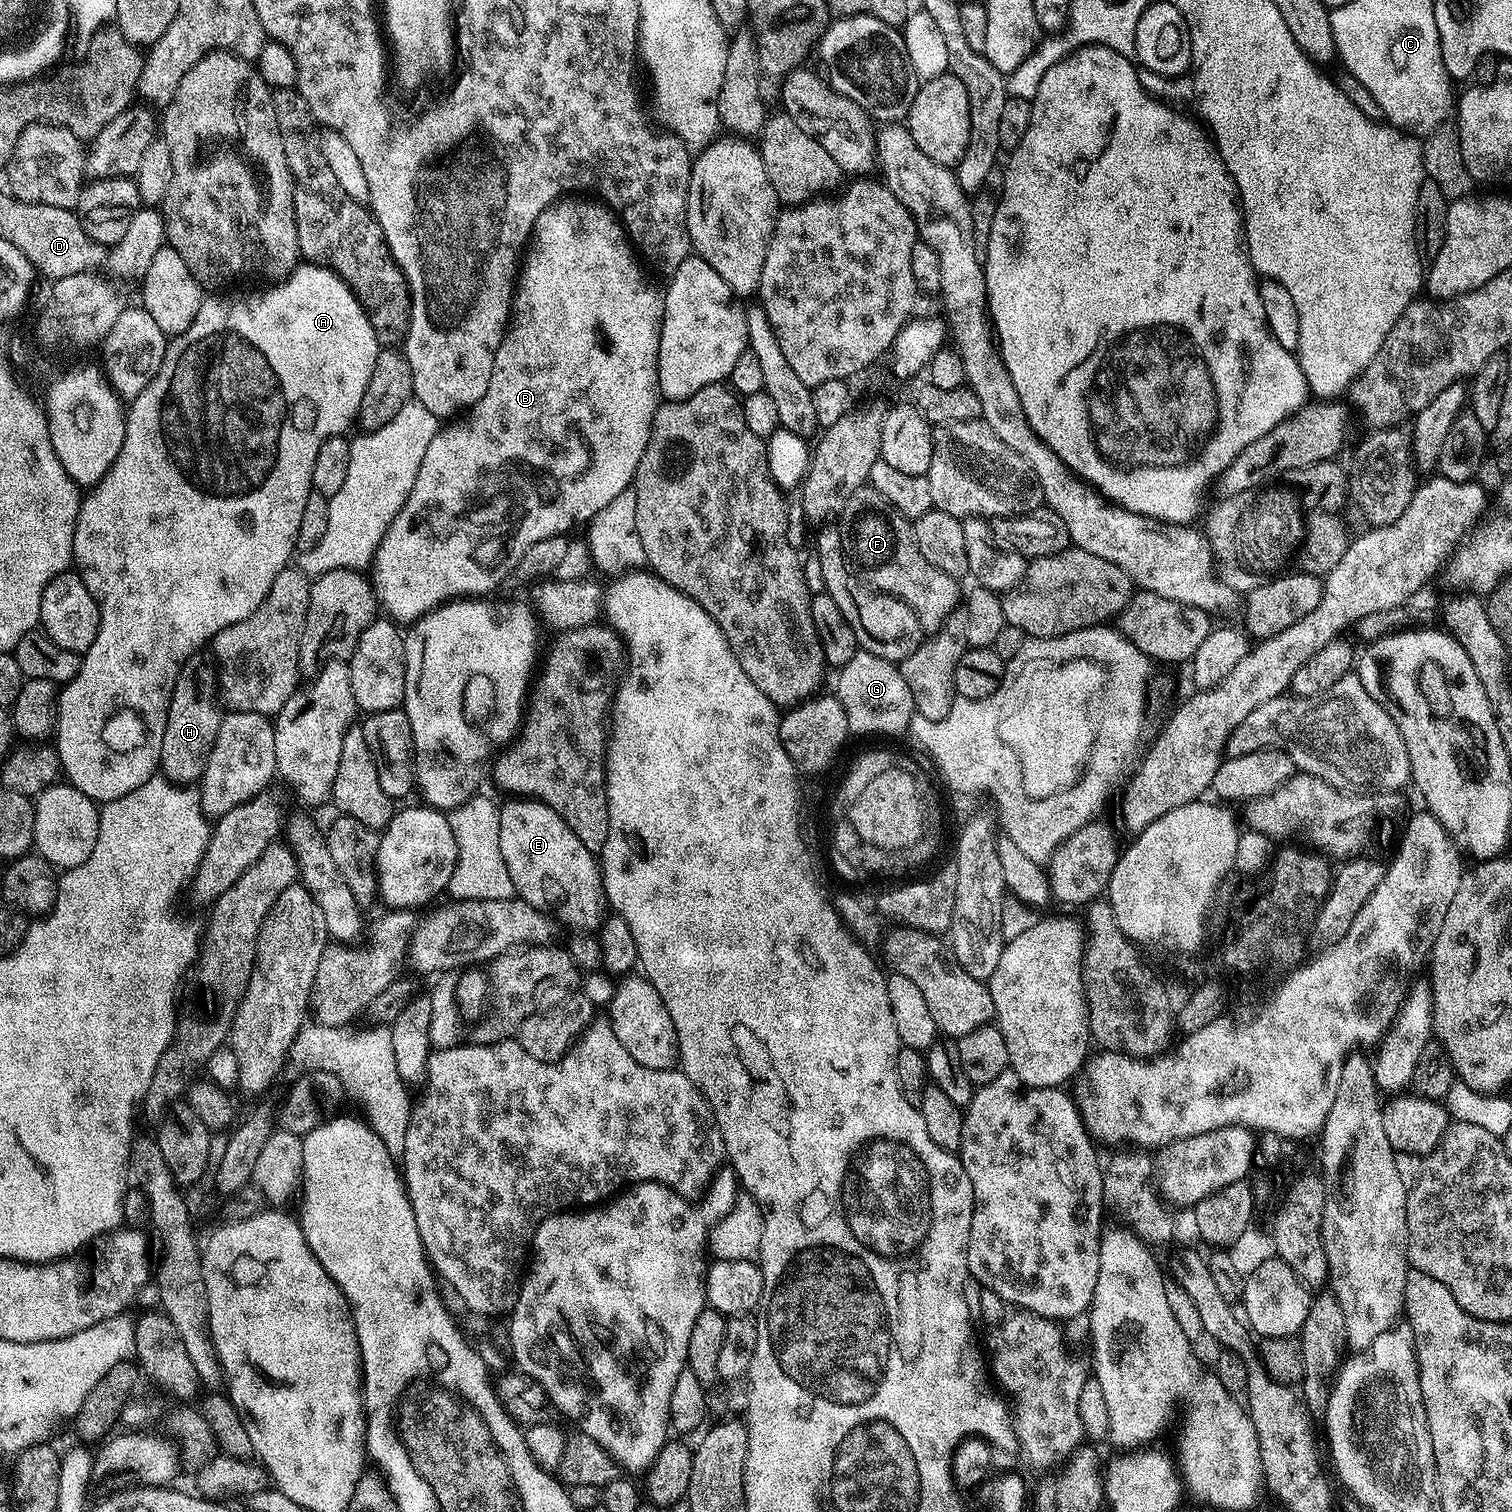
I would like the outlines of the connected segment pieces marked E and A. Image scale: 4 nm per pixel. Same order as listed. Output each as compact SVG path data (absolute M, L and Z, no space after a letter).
M531 798L509 801L500 808L498 842L510 882L516 887L516 896L539 912L569 924L572 930L587 927L588 919L603 921L606 916L601 896L604 882L597 857L586 850L578 834L566 826L564 819L549 804Z
M304 262L296 267L286 279L269 288L272 288L269 292L264 292L261 296L252 296L249 300L205 299L201 303L198 314L194 314L194 322L190 322L188 329L181 336L171 337L167 341L164 357L162 358L162 366L158 366L154 378L150 378L150 382L142 390L142 394L135 396L127 405L124 422L124 441L122 442L122 450L118 450L118 458L114 458L114 462L105 476L97 484L91 485L89 492L92 493L89 496L87 493L80 501L78 518L74 526L72 559L75 567L78 569L78 574L82 578L82 582L86 586L86 590L90 590L94 602L100 608L100 625L98 626L98 634L94 638L94 642L88 647L88 651L83 653L80 662L80 672L72 681L59 689L54 747L60 755L60 766L67 783L71 784L73 788L82 790L82 794L86 794L86 798L96 801L97 805L100 806L110 803L111 800L126 798L127 796L139 793L143 789L140 787L152 775L157 775L160 766L160 755L162 754L162 734L166 734L166 714L170 706L174 682L180 676L180 668L191 656L197 655L203 649L200 648L203 644L204 647L211 645L214 637L222 630L226 630L226 626L234 626L234 622L242 622L246 618L250 618L250 614L254 614L254 610L258 610L258 606L262 606L266 594L270 594L270 586L274 586L274 578L278 578L278 574L282 569L289 567L291 560L288 559L291 558L292 552L294 556L294 553L297 551L296 539L298 538L298 526L302 526L302 510L306 510L306 498L308 497L308 493L312 491L312 471L314 470L314 458L318 458L318 446L322 446L322 442L326 442L328 436L344 436L347 433L347 428L351 424L354 424L354 421L359 417L362 394L366 394L366 382L370 382L370 374L374 371L374 362L382 351L380 342L375 337L374 328L371 326L371 320L363 306L356 300L355 294L351 292L339 276L331 272L330 269L320 268L316 264Z

